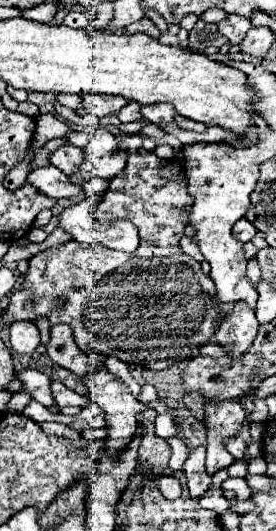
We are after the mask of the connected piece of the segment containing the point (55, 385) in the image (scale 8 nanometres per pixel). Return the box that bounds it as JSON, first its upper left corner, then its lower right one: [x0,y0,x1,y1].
[52,380,88,408]

